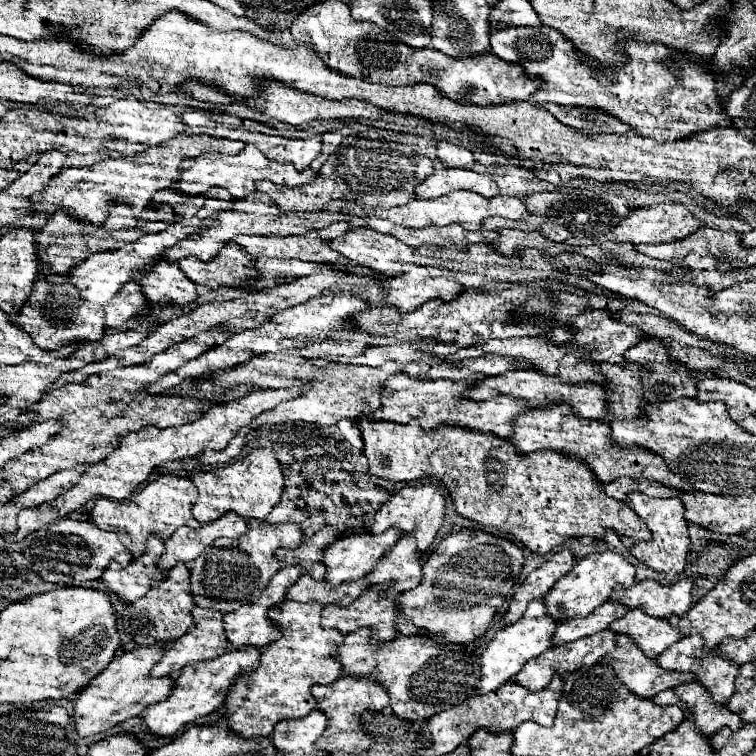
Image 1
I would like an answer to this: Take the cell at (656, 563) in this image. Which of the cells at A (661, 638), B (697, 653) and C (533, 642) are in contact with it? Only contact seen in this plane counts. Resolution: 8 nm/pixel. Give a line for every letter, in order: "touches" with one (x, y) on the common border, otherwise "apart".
A: apart
B: apart
C: apart

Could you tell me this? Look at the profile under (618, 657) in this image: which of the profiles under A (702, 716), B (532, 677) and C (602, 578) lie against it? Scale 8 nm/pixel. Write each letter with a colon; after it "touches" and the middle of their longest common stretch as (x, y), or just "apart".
A: touches (683, 683)
B: touches (611, 650)
C: apart

